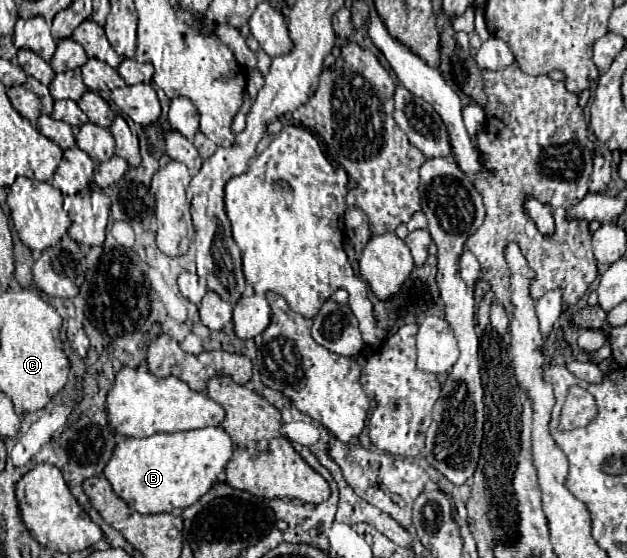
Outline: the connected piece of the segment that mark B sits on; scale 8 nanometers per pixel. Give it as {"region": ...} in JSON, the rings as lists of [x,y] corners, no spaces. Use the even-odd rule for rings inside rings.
{"region":[[[208,426],[188,432],[152,434],[148,438],[126,438],[114,448],[104,476],[132,510],[140,514],[160,514],[198,502],[200,496],[212,488],[218,474],[224,472],[230,458],[230,436],[222,426]]]}

